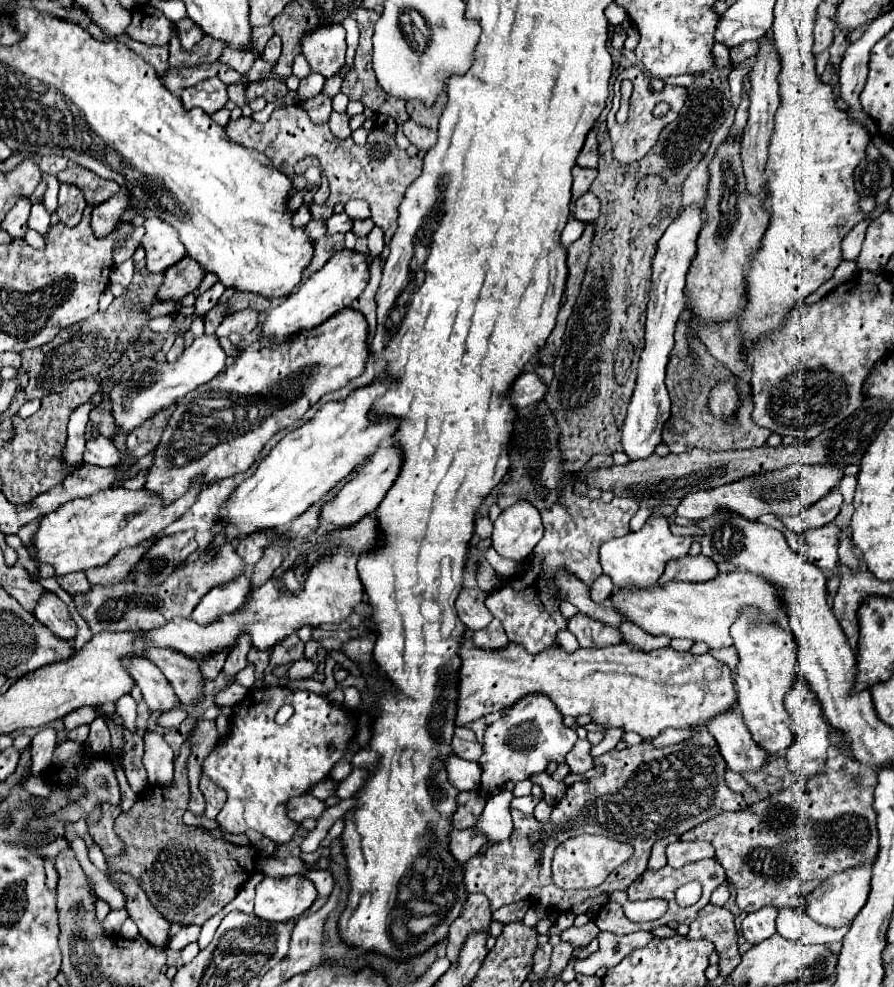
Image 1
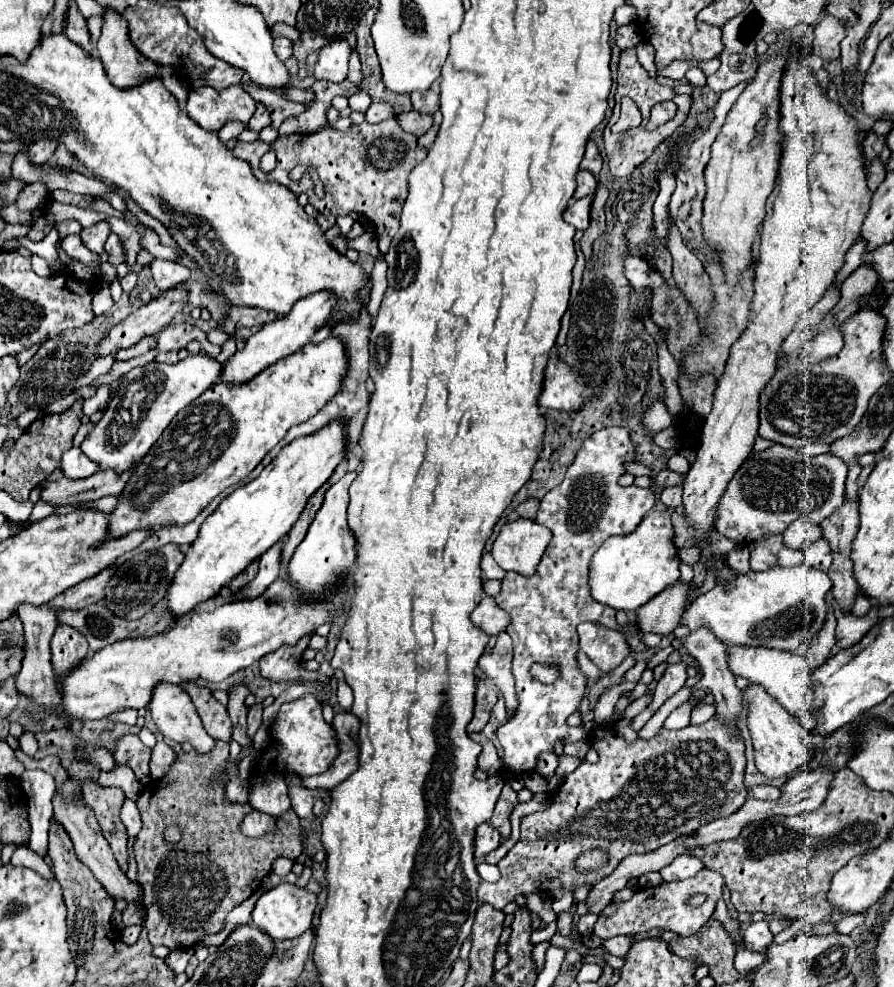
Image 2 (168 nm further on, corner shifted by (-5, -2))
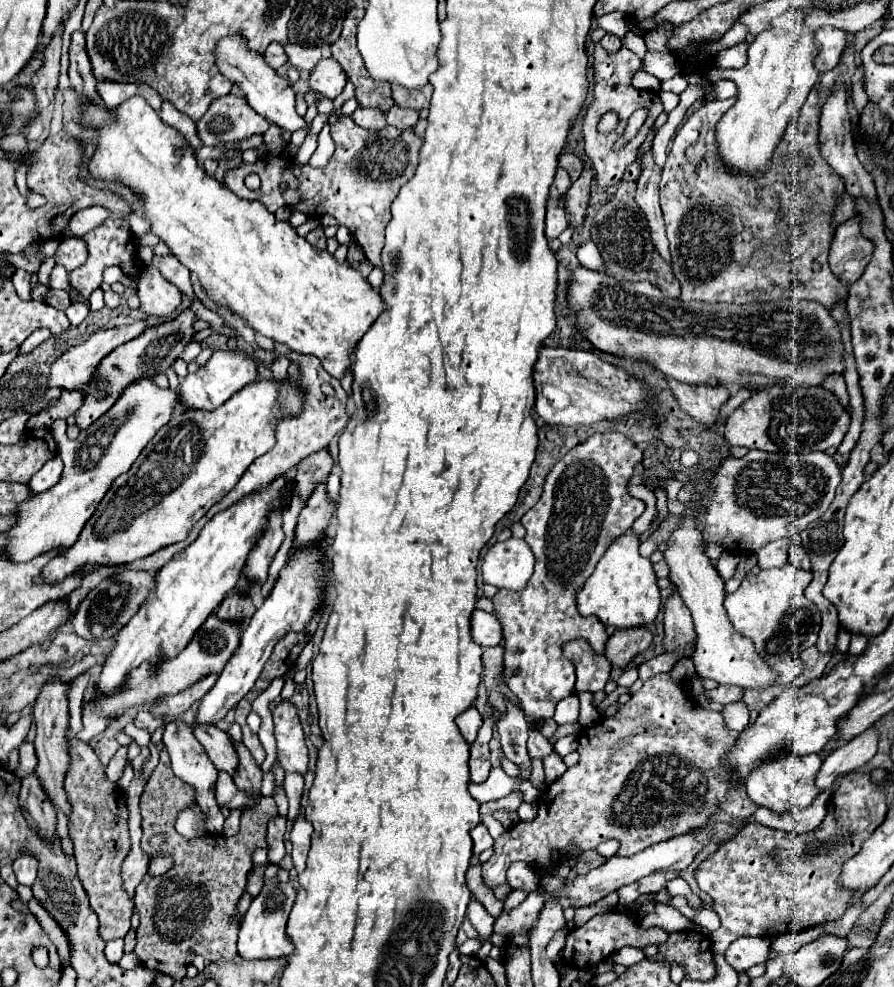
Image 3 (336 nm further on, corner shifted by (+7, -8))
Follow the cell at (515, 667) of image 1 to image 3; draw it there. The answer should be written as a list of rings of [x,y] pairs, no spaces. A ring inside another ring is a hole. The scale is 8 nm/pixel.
[[[468,707],[460,717],[456,717],[456,725],[458,725],[462,737],[466,739],[466,743],[472,743],[482,725],[482,717],[476,707]]]

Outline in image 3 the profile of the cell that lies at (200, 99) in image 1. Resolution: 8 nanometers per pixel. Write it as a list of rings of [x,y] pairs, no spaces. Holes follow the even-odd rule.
[[[228,93],[212,101],[206,115],[196,121],[196,127],[204,145],[216,145],[220,141],[246,139],[254,133],[264,133],[270,123],[262,115],[256,115],[244,97]]]

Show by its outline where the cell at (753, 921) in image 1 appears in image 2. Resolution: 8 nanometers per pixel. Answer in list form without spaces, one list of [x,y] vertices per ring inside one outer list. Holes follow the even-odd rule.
[[[758,921],[752,923],[746,931],[744,931],[744,947],[748,951],[756,951],[756,953],[766,953],[768,945],[772,943],[772,933],[768,929],[766,921]]]

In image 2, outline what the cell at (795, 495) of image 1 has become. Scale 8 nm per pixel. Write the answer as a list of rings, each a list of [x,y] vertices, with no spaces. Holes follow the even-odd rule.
[[[778,443],[764,451],[754,451],[728,483],[728,489],[720,499],[720,521],[716,521],[716,527],[734,543],[748,545],[752,541],[782,533],[796,519],[820,523],[844,503],[846,473],[846,463],[830,453],[808,457]]]

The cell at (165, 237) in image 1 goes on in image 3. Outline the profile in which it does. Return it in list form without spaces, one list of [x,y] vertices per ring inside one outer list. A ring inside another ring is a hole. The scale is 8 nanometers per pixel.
[[[156,267],[144,269],[142,277],[138,279],[138,297],[142,311],[152,315],[172,313],[182,299],[178,287],[164,279]]]

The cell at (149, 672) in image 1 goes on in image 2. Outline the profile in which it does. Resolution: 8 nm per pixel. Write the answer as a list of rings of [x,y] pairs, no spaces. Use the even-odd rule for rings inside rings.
[[[156,685],[148,705],[158,731],[178,743],[190,743],[198,755],[214,749],[214,739],[204,731],[190,695],[178,685]]]

